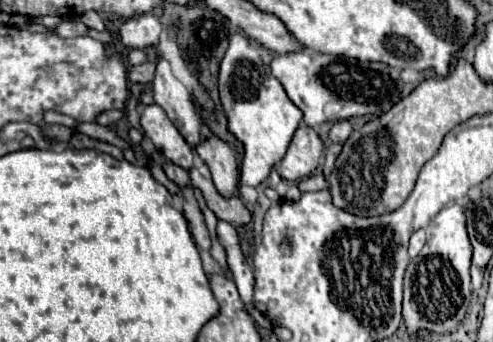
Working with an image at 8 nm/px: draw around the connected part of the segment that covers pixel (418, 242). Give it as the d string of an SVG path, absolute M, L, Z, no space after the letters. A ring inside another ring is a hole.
M419 229L419 231L415 231L413 233L413 237L411 237L411 245L409 245L409 255L411 257L415 257L419 251L421 251L421 247L425 245L425 231L423 229Z

